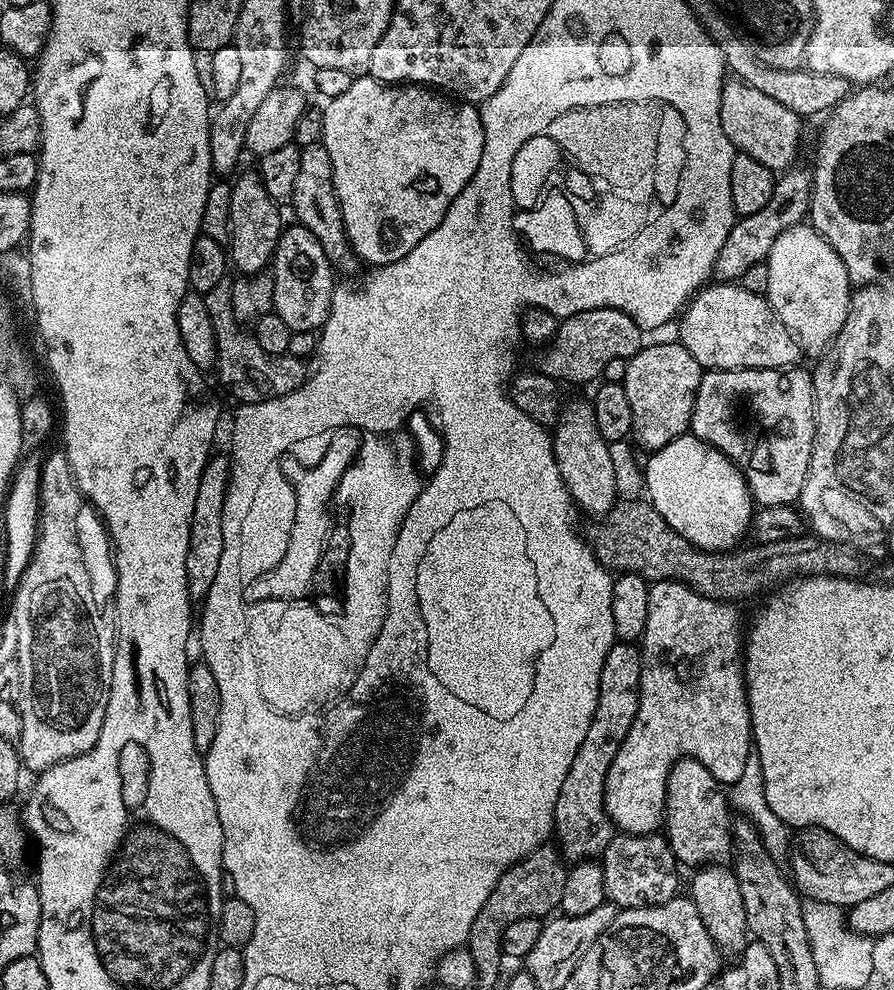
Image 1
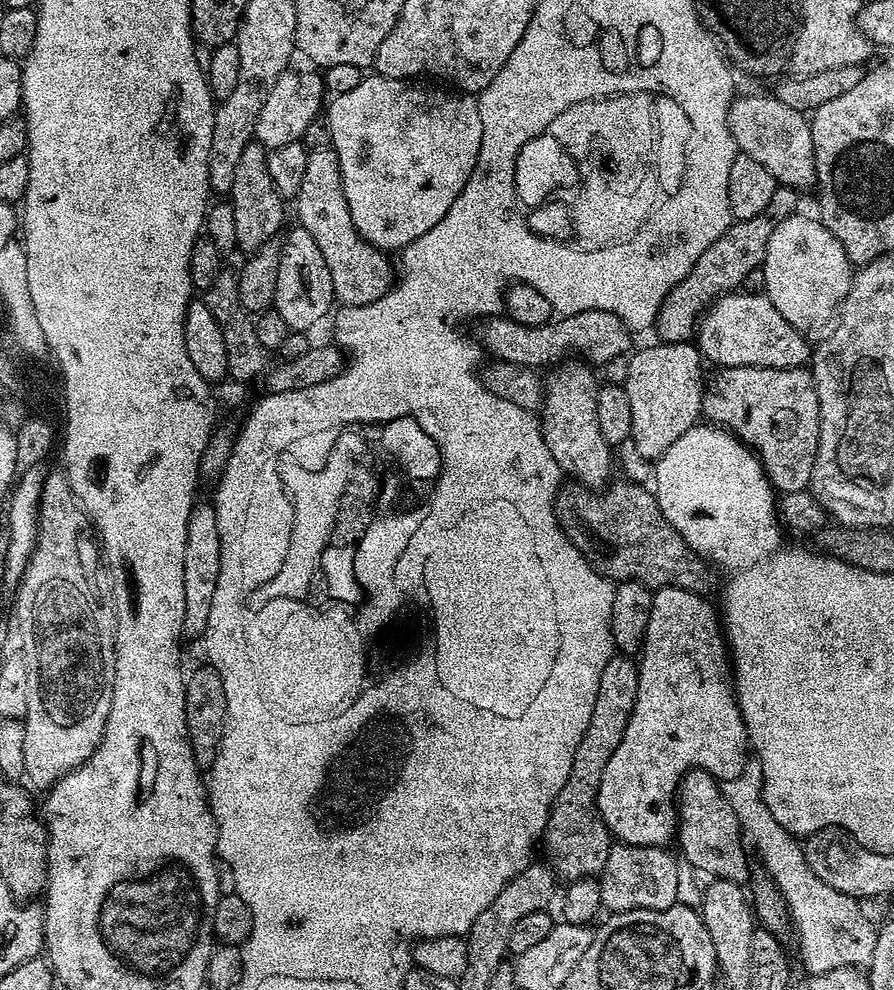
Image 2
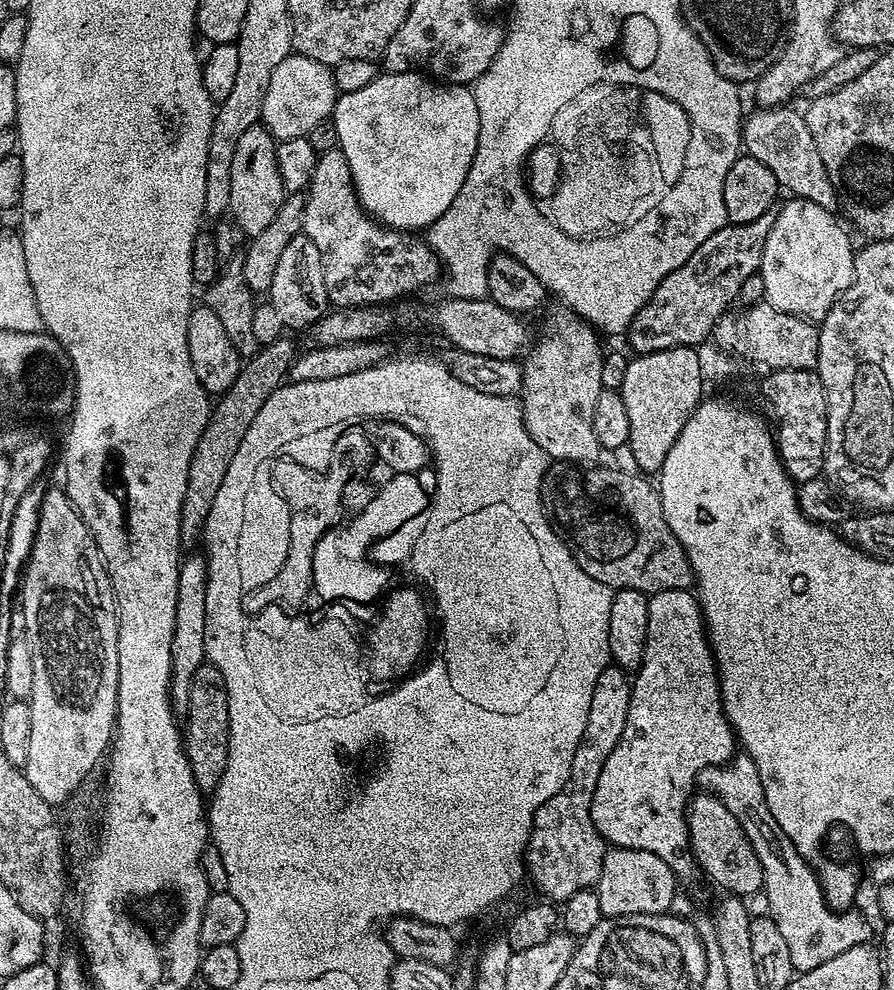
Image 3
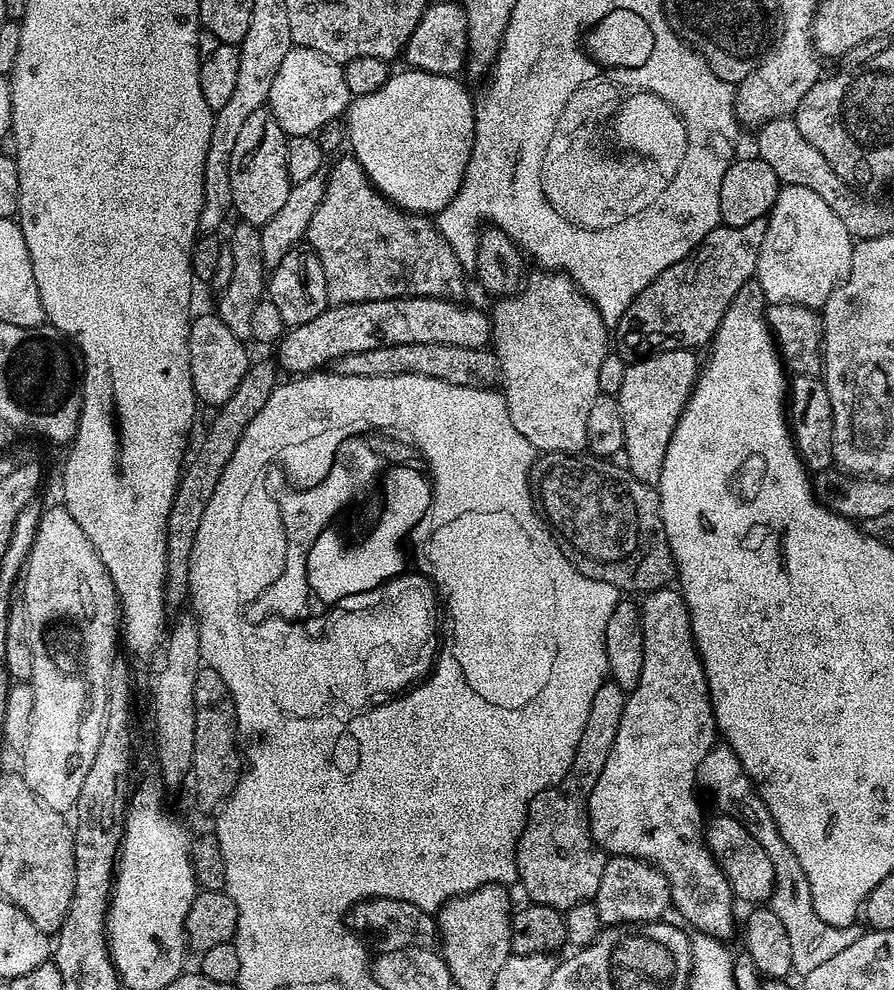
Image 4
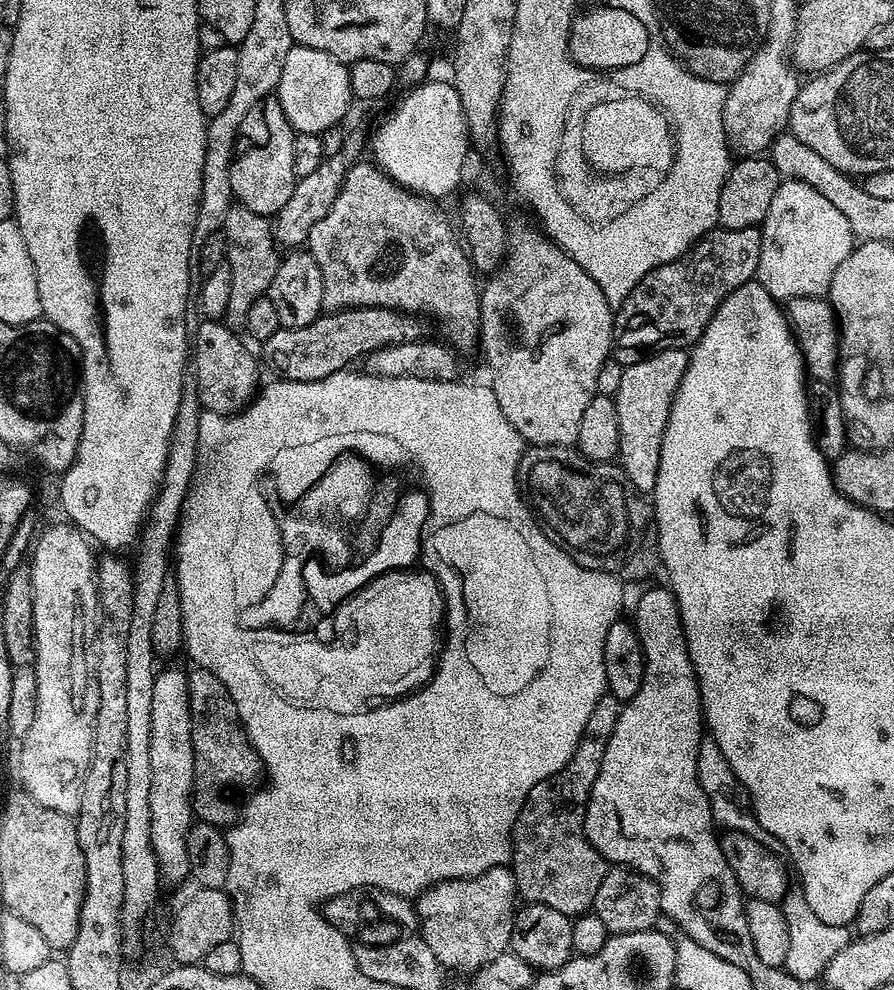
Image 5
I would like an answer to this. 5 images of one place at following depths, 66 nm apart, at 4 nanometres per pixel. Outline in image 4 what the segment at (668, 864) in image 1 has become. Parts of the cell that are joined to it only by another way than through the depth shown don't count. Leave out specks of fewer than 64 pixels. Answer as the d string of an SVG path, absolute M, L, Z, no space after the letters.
M609 855L605 859L602 882L598 882L594 897L601 925L651 924L660 920L660 915L671 902L672 886L662 870L633 856Z

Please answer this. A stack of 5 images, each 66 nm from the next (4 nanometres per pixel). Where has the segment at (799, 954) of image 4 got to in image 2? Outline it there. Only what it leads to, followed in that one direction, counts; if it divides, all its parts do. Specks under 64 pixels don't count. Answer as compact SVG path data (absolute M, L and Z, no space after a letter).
M749 758L742 774L738 778L730 778L723 781L724 797L734 810L734 814L740 823L740 831L746 837L751 851L760 855L763 871L778 886L782 898L788 907L788 919L790 921L791 931L796 931L796 944L800 947L800 960L804 963L804 972L815 974L818 972L829 972L839 968L854 968L857 966L868 966L872 963L874 946L876 945L877 925L872 925L868 921L868 916L864 913L864 908L859 899L854 896L847 896L824 882L812 870L804 857L804 850L801 841L787 832L778 822L774 822L774 814L770 814L770 806L766 806L764 801L764 779L762 778L762 766L759 760Z

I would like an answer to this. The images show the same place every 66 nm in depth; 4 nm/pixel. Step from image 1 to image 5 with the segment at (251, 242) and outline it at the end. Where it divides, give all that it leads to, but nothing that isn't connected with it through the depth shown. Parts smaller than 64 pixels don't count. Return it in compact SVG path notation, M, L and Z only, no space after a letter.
M276 98L258 102L258 106L252 107L250 114L246 114L230 166L230 186L239 207L248 209L255 216L272 218L282 210L282 206L286 206L298 179L294 170L296 134Z

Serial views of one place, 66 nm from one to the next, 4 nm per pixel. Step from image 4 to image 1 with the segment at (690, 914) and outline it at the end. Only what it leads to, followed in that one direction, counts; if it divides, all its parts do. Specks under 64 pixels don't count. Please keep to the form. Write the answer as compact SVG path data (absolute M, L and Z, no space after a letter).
M657 580L649 587L650 614L642 637L642 678L638 714L630 734L618 746L606 774L604 805L613 825L629 836L650 836L663 825L664 799L670 770L685 758L702 762L722 786L738 782L746 770L746 758L754 751L748 688L744 684L744 640L740 612L735 603L698 594L677 580Z

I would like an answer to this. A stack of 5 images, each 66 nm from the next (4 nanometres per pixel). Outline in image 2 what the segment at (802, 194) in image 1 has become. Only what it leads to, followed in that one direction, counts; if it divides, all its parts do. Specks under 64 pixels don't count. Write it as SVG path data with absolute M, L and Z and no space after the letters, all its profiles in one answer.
M777 186L774 195L770 197L770 203L760 216L733 222L726 234L722 234L722 238L718 238L718 242L708 247L702 258L698 258L690 274L686 274L686 278L682 278L682 282L678 282L678 286L674 286L674 290L666 294L658 310L654 332L660 335L657 337L663 343L683 344L691 341L695 337L700 317L708 311L710 305L719 296L739 289L746 274L757 271L763 265L766 246L770 242L770 234L774 234L777 222L797 215L796 196L797 189Z

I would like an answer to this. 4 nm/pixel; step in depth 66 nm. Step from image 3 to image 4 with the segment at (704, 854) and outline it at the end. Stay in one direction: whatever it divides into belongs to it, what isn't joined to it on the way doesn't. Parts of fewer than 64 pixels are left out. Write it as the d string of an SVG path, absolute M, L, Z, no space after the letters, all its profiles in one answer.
M716 814L704 825L704 841L708 843L710 854L716 860L716 865L722 870L722 874L726 874L726 882L730 882L730 890L733 897L737 901L745 900L748 906L760 906L772 899L772 885L776 879L774 870L770 866L770 858L766 858L766 850L762 850L762 846L758 846L758 838L754 838L750 834L750 830L746 830L746 826L742 826L742 822L738 822L734 818L723 814Z

